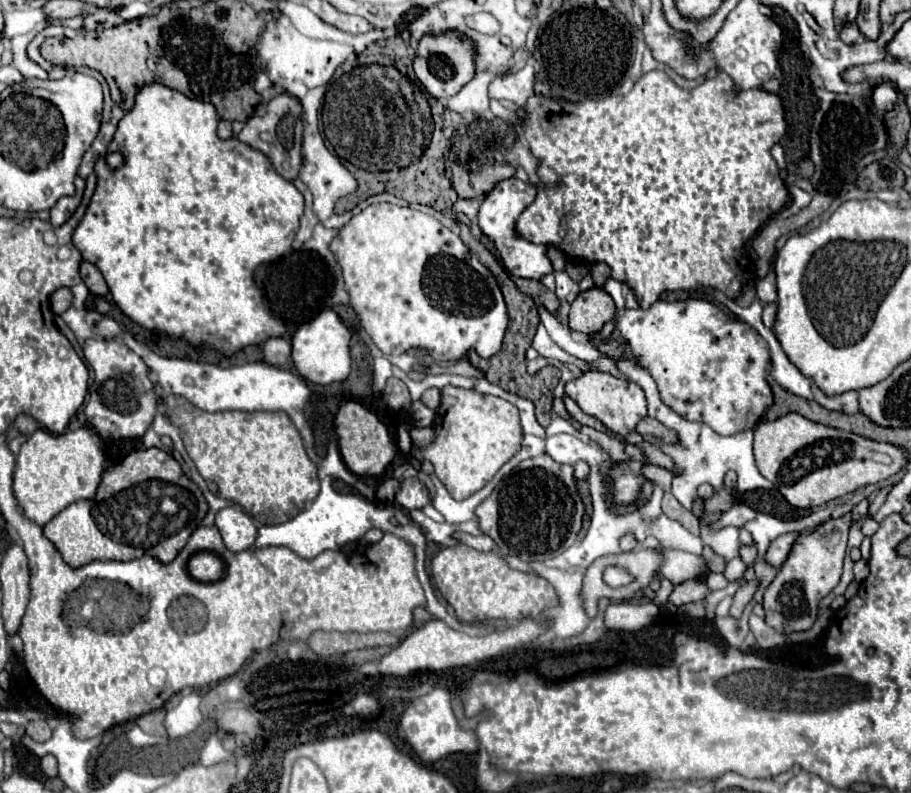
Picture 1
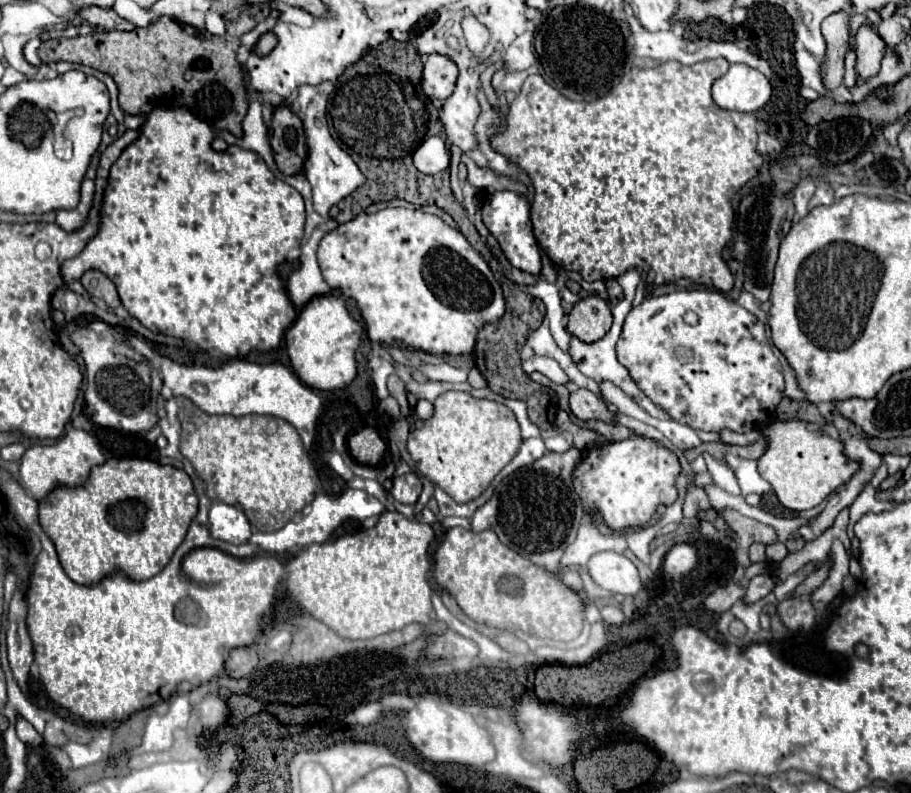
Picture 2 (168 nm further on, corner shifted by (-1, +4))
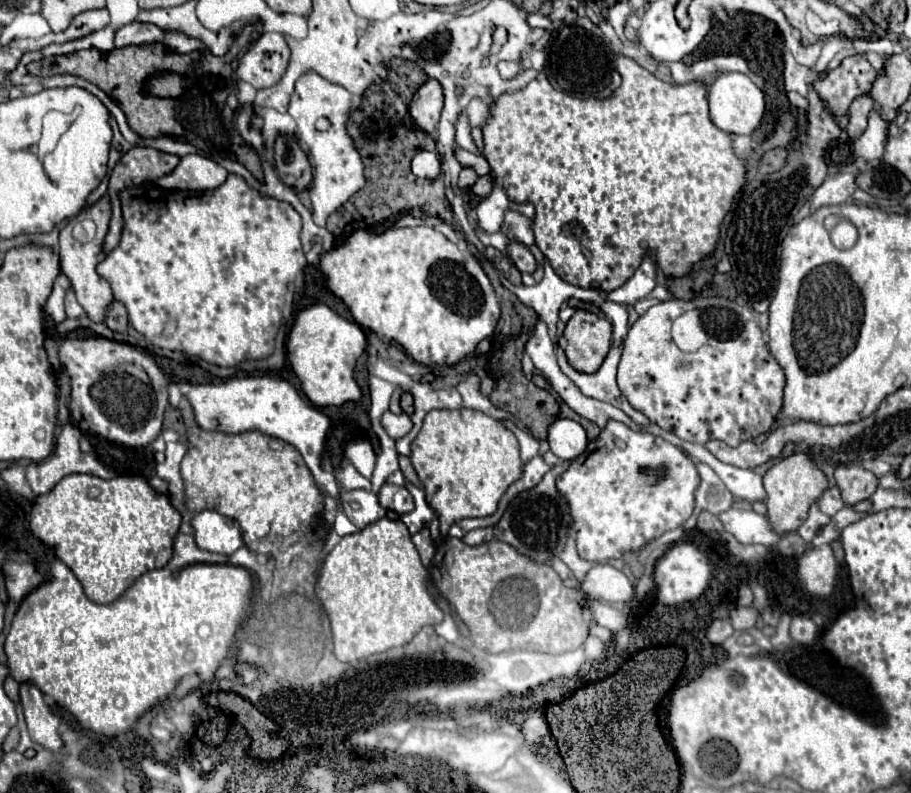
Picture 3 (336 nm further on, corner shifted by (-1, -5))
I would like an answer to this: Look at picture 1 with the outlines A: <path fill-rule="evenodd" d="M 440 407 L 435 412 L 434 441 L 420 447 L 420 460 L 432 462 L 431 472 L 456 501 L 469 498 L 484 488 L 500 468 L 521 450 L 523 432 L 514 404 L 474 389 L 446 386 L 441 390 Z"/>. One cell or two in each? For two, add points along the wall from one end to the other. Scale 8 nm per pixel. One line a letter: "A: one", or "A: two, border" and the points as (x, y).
A: one

